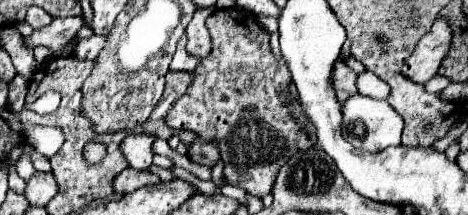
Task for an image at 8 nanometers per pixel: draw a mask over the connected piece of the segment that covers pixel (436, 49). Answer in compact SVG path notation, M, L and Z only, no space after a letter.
M439 19L433 23L431 33L427 33L415 47L415 53L407 59L403 65L403 71L407 77L411 77L417 83L429 81L441 65L441 59L449 53L451 47L451 25L447 19Z

